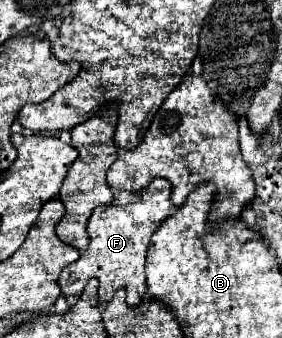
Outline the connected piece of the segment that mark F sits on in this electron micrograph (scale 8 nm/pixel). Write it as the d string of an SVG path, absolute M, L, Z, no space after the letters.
M155 179L149 183L149 187L129 193L121 191L115 195L115 199L139 199L131 203L111 203L111 205L101 205L97 207L89 221L87 221L87 233L91 237L89 247L81 253L81 257L67 265L61 275L59 275L59 287L61 295L67 299L70 307L75 305L87 285L89 279L99 281L99 291L97 299L99 303L107 301L105 295L113 295L117 289L125 287L127 289L127 305L129 307L139 307L141 301L145 299L145 253L149 247L149 239L155 233L155 229L163 223L163 219L169 217L171 213L171 185L165 179Z

